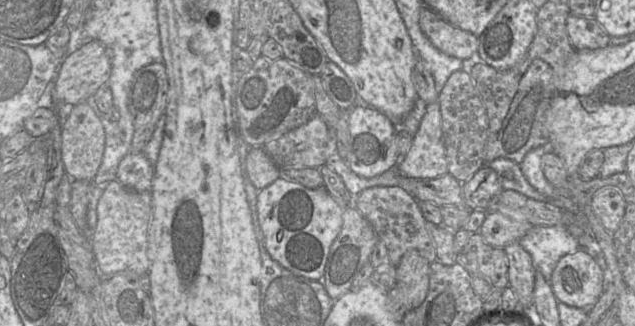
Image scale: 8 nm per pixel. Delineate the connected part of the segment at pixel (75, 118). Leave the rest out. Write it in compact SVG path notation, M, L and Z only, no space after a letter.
M82 101L72 107L62 124L61 140L61 156L65 174L72 180L92 182L102 161L105 132L93 106L87 101Z

